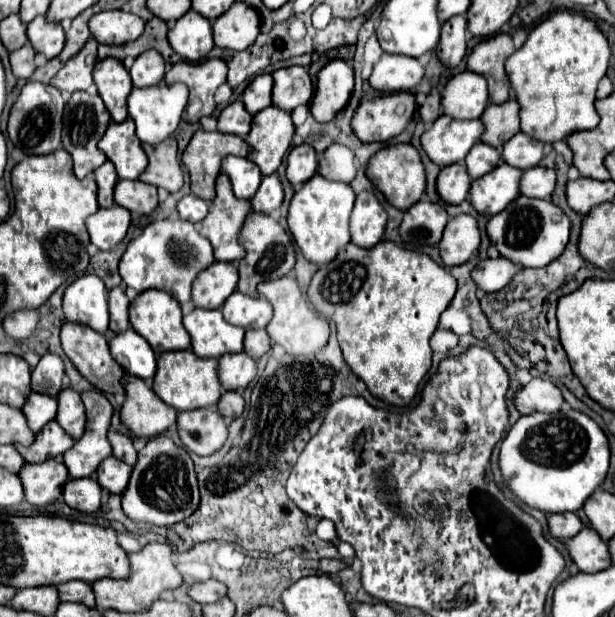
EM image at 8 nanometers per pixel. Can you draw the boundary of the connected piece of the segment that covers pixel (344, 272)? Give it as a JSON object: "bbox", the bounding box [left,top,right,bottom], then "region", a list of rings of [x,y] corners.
{"bbox":[307,240,457,406],"region":[[[381,240],[375,248],[359,248],[355,244],[347,244],[339,258],[315,272],[307,296],[315,310],[321,312],[321,316],[337,324],[337,338],[345,362],[353,374],[361,378],[377,398],[403,406],[415,398],[419,382],[431,368],[429,338],[437,330],[439,316],[453,300],[455,290],[457,280],[453,274],[439,266],[431,256],[401,248],[389,240]]]}

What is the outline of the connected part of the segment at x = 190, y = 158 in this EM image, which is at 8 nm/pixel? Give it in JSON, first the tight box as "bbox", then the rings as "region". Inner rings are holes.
{"bbox":[181,130,251,202],"region":[[[197,130],[181,158],[191,176],[191,192],[211,202],[215,198],[215,178],[219,176],[221,160],[229,154],[247,156],[249,152],[251,146],[235,134]]]}

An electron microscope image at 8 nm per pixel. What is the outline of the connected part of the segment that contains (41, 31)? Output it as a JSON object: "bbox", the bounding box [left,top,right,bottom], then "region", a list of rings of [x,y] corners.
{"bbox":[27,16,65,58],"region":[[[45,16],[35,18],[27,24],[27,38],[33,48],[47,58],[55,58],[65,46],[65,30],[61,24],[47,22]]]}

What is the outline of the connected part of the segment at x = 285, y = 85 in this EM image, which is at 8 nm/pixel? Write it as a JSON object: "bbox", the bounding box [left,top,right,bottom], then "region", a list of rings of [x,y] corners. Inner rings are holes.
{"bbox":[273,66,313,112],"region":[[[289,66],[273,72],[273,104],[293,112],[297,106],[309,104],[313,98],[313,84],[303,66]]]}

